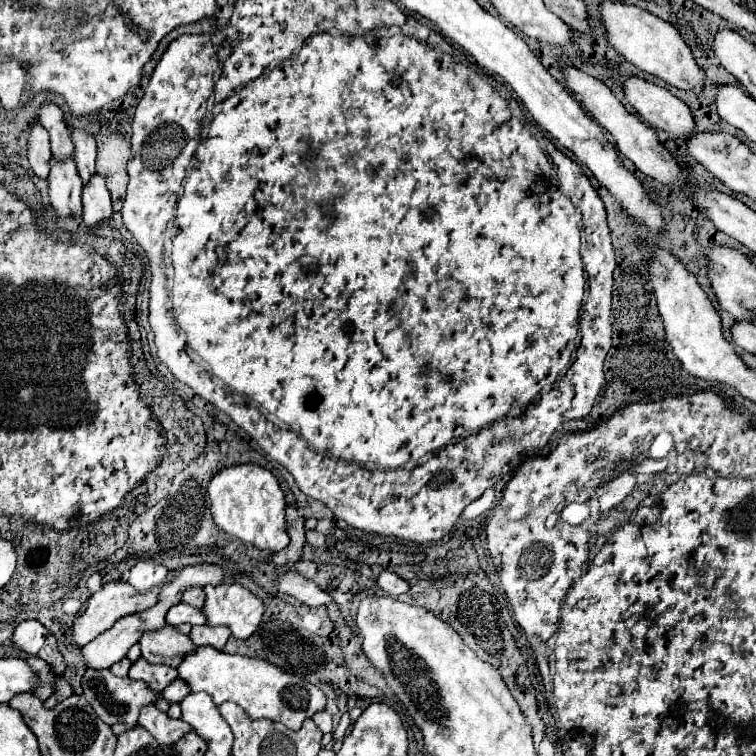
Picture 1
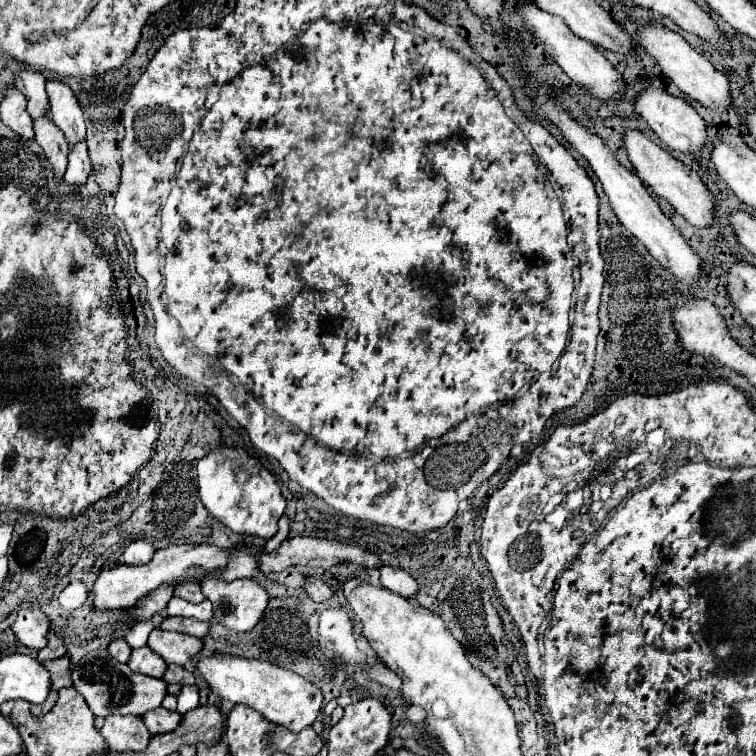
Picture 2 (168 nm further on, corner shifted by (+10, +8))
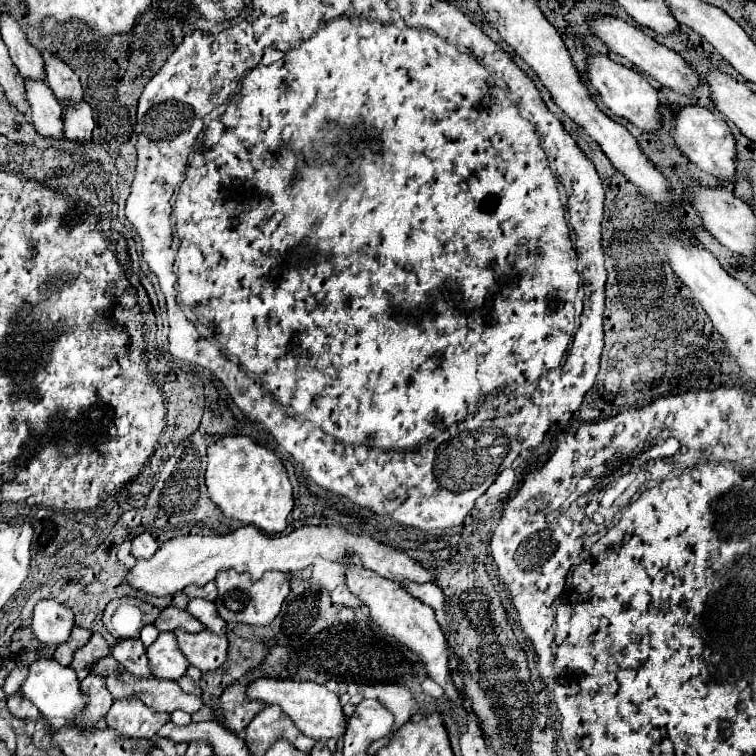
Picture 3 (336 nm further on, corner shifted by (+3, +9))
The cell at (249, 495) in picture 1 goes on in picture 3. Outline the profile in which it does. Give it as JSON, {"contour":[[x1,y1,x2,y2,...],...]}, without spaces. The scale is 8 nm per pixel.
{"contour":[[227,435,207,449,207,457,207,491,225,517,237,519,243,525,255,525,273,535,285,531,287,515,293,509,293,495,285,467,275,453,253,443,245,435]]}

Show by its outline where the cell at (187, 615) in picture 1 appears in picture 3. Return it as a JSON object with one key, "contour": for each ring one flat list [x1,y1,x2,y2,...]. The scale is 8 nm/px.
{"contour":[[191,599,185,607,187,613,191,613,195,619,199,619,209,631,217,633,217,635,225,635,227,631,227,623,219,617,215,605,211,601,205,599]]}

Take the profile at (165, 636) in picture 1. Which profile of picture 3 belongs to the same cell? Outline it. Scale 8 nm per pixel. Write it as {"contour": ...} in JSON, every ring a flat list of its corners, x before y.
{"contour":[[175,629,173,633,177,637,177,645,181,653,201,673,213,671,225,663,227,659,225,635,215,635,209,629,203,629,201,633,187,633,183,629]]}

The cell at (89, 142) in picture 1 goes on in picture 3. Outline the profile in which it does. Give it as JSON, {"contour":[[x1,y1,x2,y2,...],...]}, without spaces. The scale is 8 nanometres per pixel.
{"contour":[[49,51,43,55,45,69,47,69,47,85,55,93,61,105,77,105,83,101,83,89,75,71,71,71,61,59,53,57]]}

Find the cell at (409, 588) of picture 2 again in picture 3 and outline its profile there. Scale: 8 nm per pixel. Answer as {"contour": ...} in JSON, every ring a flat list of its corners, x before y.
{"contour":[[427,581,427,583,405,583,403,587,405,587,405,591,409,595,419,599,421,603,427,603,435,611,443,609,443,591,433,581]]}

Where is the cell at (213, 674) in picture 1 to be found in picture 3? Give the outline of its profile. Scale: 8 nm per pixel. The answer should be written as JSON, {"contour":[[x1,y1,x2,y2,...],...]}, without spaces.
{"contour":[[257,677,247,685,247,699,261,701,267,705,279,705,285,715,289,715,299,731,313,739,339,739,345,733,345,715,339,705,339,697,325,689,325,685,313,681,295,681,295,679,275,679,275,677]]}

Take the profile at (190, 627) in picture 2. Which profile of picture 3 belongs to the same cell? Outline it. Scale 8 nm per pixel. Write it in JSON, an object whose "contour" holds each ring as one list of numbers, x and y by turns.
{"contour":[[167,607,161,611,161,615,155,621,155,627,159,631,173,631,173,629,185,629,189,633,199,633,199,629,205,629,201,621,191,617,187,611,177,607]]}

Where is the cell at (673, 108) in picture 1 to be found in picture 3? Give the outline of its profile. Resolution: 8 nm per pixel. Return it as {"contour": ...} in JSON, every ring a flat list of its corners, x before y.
{"contour":[[683,105,673,115,673,129,671,137,679,151,687,155,697,167,715,175,717,179,733,179,735,175,735,139,727,121,713,111,699,107,699,105]]}

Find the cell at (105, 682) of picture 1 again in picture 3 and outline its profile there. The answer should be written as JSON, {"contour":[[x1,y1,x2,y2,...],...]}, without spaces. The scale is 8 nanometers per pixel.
{"contour":[[107,655,99,661,95,661,95,665,91,665,91,675,101,675,105,679,105,685,109,689,109,693,113,695,113,699,127,699,127,697,135,697,135,699,141,699,147,707,155,709,155,711,163,711,163,713,171,713,175,709,183,709,187,713,195,713,203,701,201,697,197,695,189,695,185,693,177,681,171,681,171,679,157,679,157,677,135,677,133,673,129,673,127,669,123,669,123,665,119,665,119,661,113,659,113,655]]}

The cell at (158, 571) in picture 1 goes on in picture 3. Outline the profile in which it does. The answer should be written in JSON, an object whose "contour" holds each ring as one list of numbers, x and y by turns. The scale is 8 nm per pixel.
{"contour":[[141,533,137,535,133,541,133,549,131,549,131,555,135,559,151,559,155,555,155,551,159,549,157,541,151,537,151,533]]}

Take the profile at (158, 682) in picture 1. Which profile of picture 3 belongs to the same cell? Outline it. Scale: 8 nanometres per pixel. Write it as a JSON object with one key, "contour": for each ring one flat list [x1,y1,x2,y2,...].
{"contour":[[169,631,159,633,157,641,147,647,147,659,153,677,175,681,185,675,185,669,189,665,183,653,179,653,179,647,175,645,175,635]]}

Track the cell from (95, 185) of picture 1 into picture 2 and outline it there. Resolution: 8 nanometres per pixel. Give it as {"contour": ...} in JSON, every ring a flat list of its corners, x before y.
{"contour":[[76,142,76,146,72,146,68,154,68,168,66,168,64,180,72,186,80,186,86,182,90,170,92,170,92,164,88,158,86,142]]}

